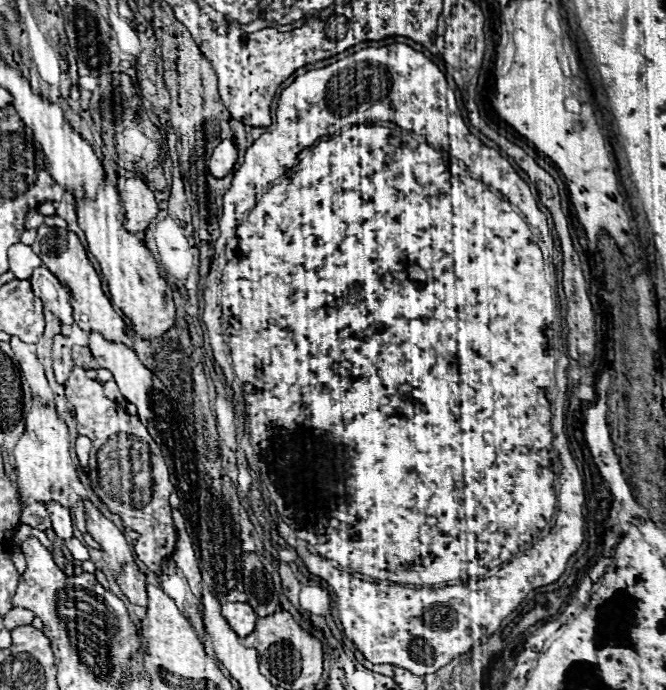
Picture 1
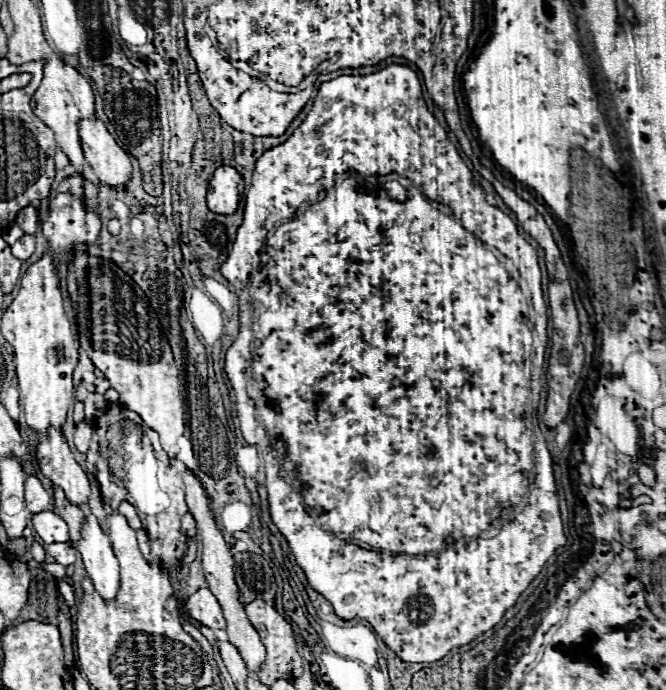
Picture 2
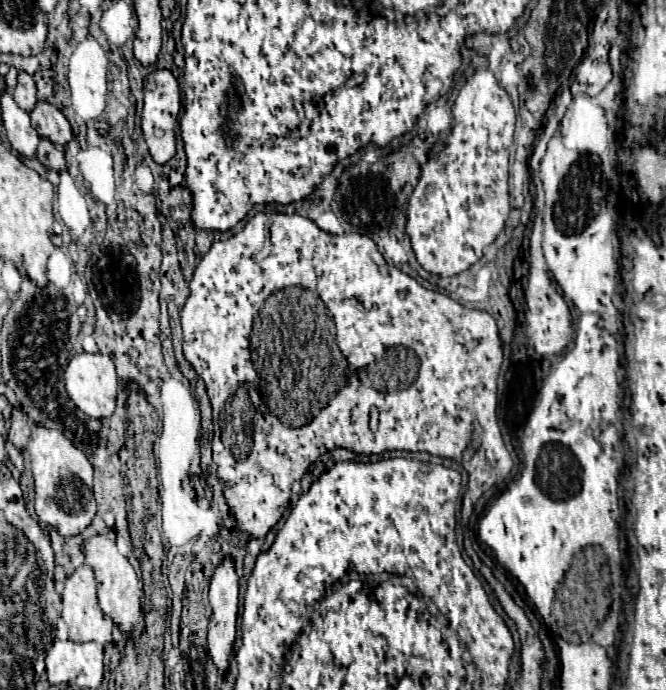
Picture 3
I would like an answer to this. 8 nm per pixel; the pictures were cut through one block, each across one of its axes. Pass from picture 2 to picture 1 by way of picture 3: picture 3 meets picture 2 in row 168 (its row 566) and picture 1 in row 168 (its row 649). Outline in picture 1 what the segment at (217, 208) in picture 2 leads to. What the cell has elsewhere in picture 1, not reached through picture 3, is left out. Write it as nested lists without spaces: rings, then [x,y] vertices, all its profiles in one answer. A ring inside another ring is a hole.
[[[222,140],[216,148],[214,148],[214,154],[210,158],[210,164],[208,164],[208,170],[214,178],[224,178],[236,164],[238,160],[238,152],[236,152],[236,146],[230,142],[230,140]]]

